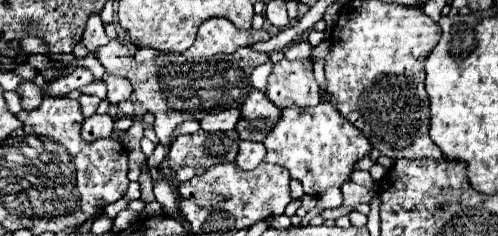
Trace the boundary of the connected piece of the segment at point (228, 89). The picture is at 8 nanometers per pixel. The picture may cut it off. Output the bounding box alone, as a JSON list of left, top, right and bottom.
[96,39,268,143]

